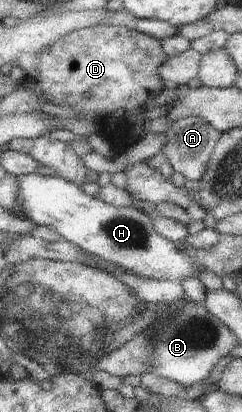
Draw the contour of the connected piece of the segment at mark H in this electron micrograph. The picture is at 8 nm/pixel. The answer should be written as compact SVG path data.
M21 174L18 180L18 208L37 226L57 231L61 238L84 252L138 276L154 280L198 277L205 269L197 268L183 251L157 231L151 217L135 206L115 207L81 191L78 184L65 178L42 174Z

